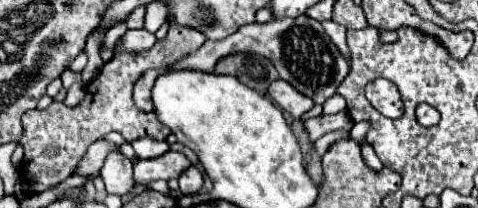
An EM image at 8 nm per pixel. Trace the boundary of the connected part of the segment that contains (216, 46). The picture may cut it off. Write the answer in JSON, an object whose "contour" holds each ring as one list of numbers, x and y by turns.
{"contour":[[282,18,282,20,272,20,266,24,248,24,242,26,238,32,232,36,220,40,220,42,204,42,202,48,198,48,194,54,188,54,180,62,168,66,168,68,158,68,158,70,146,70,134,84,134,102,140,110,144,112,154,112,154,102,150,98,150,90,160,74,166,74,166,70,198,70,198,72,214,72,216,64,232,54,258,54,262,58,268,58,282,80,290,82,298,92,304,96,312,98,314,104,324,104,330,96,336,94,336,88,342,84,342,80,350,72,350,62,340,54,336,44,330,40,330,36,324,32,322,24,308,18]]}

